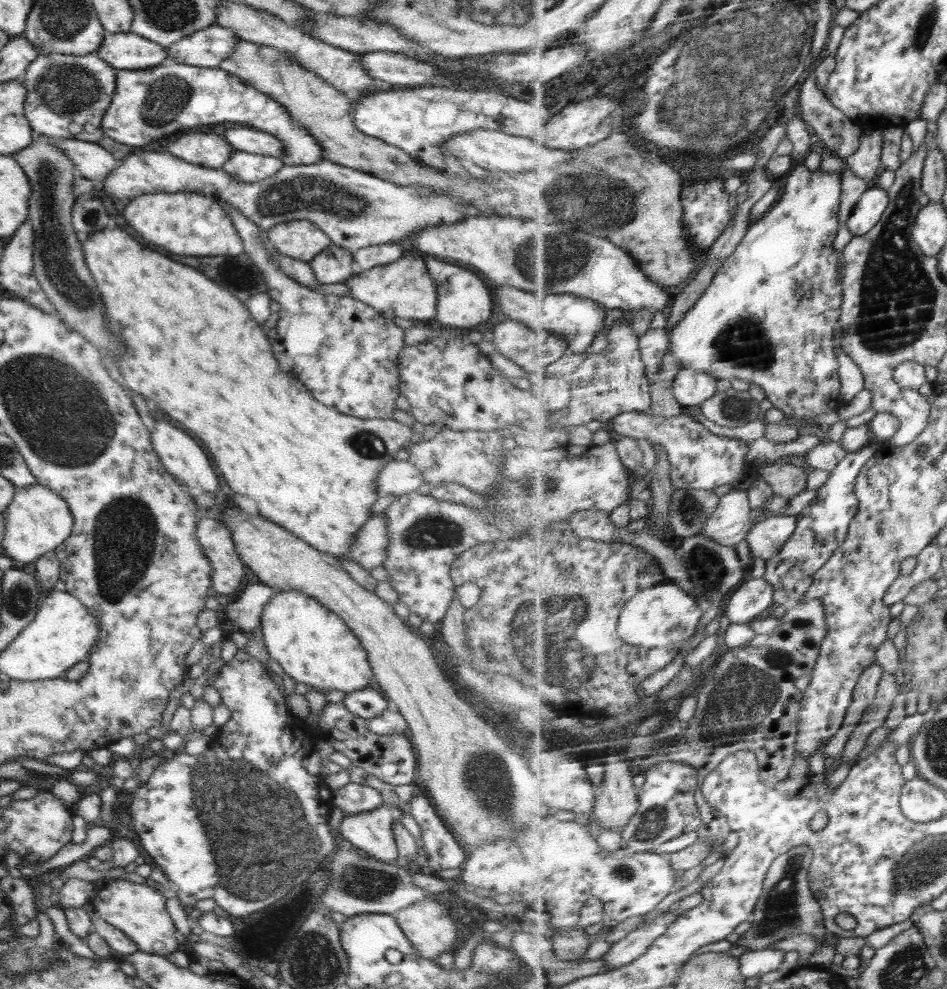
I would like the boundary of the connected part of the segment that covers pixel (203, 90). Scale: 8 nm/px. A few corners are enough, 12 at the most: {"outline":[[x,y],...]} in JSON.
{"outline":[[166,57],[116,69],[106,136],[230,121],[276,136],[284,165],[323,158],[285,106],[225,70]]}

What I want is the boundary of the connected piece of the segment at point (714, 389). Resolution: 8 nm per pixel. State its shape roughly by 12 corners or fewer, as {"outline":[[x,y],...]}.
{"outline":[[683,368],[674,394],[682,405],[701,406],[718,393],[718,379]]}

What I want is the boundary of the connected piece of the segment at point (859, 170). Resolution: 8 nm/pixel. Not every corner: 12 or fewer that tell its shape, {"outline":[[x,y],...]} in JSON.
{"outline":[[866,132],[850,169],[871,185],[879,178],[884,133]]}

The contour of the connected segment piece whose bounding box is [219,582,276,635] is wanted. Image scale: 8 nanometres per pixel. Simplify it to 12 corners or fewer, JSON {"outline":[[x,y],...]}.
{"outline":[[250,583],[226,606],[228,620],[250,635],[261,626],[263,608],[276,590]]}

